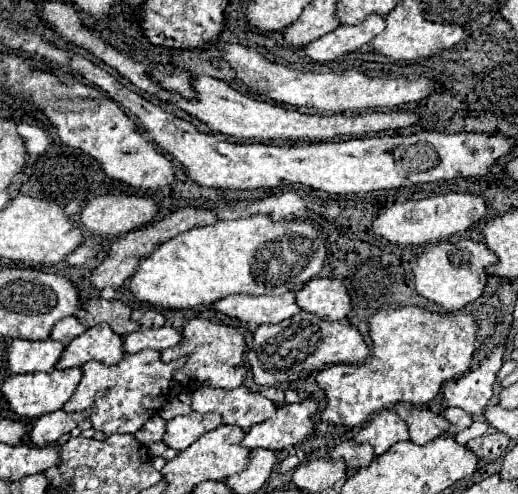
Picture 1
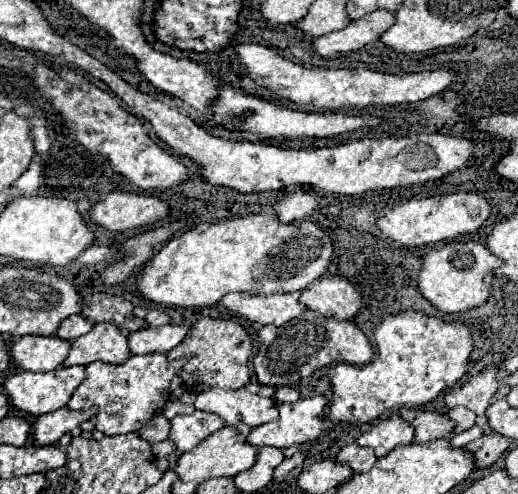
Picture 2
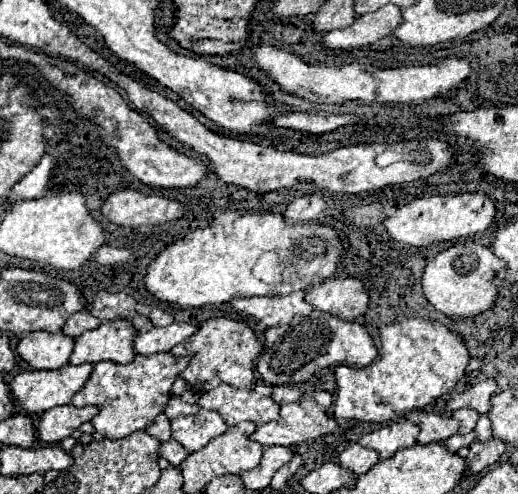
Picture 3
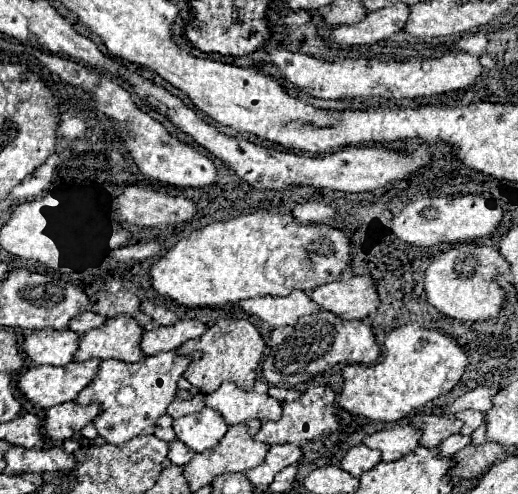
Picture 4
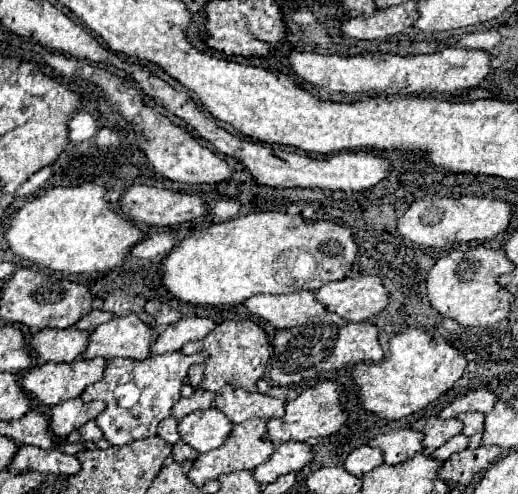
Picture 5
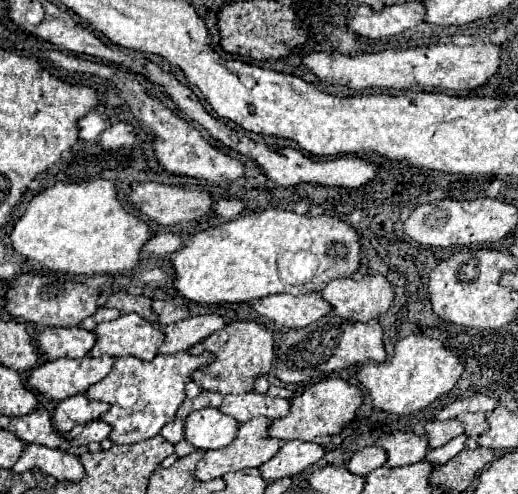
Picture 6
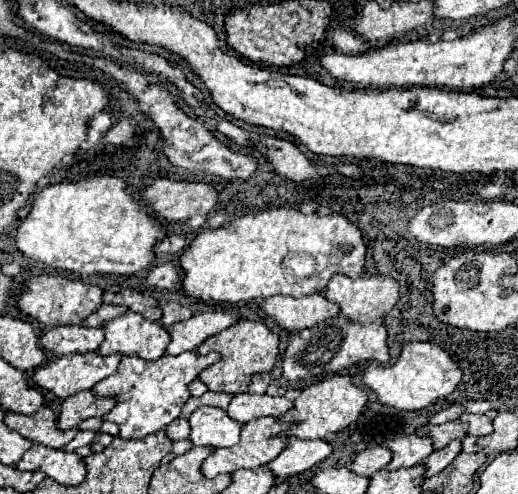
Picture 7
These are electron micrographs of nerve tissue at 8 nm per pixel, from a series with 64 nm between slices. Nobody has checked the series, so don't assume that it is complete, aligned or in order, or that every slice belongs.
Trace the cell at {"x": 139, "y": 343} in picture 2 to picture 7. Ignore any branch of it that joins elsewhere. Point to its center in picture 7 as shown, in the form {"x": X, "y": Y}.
{"x": 186, "y": 335}

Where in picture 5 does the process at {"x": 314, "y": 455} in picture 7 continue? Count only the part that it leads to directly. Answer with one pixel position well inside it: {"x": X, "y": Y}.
{"x": 289, "y": 457}

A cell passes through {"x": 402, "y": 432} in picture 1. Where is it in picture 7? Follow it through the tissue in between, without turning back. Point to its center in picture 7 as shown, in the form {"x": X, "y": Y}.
{"x": 409, "y": 451}

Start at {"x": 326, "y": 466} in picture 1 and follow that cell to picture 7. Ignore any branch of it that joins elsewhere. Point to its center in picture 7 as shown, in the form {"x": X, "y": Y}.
{"x": 339, "y": 485}

